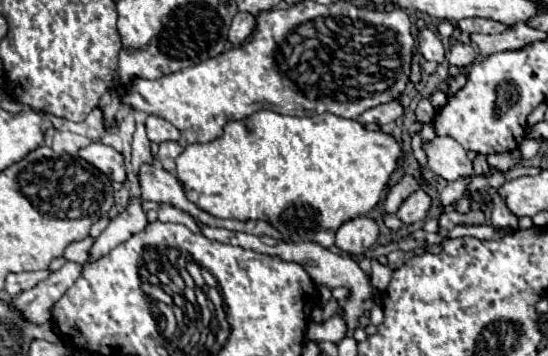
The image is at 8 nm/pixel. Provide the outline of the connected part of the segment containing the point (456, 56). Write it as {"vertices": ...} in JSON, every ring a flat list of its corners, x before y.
{"vertices":[[455,43,451,47,451,51,447,53,447,61,451,65,467,67,467,65,471,65,475,61,475,49,471,45,467,45,467,43]]}

